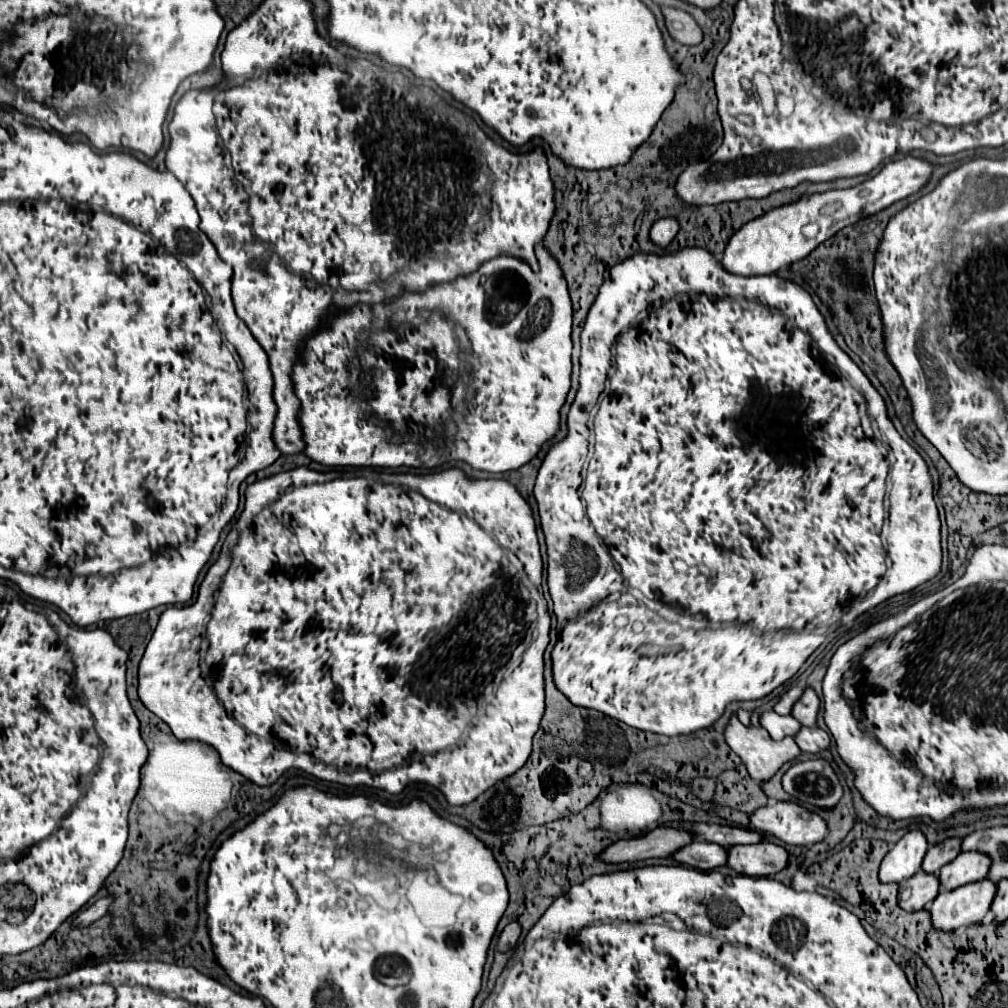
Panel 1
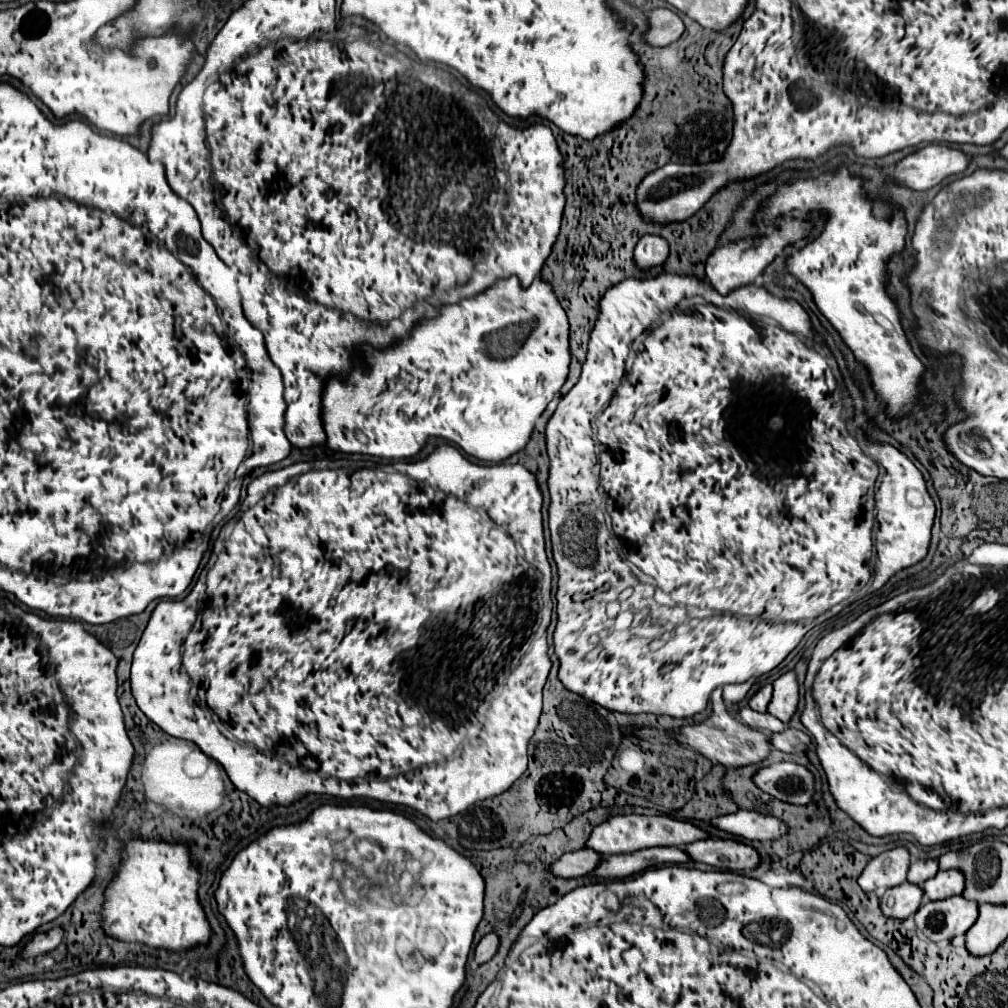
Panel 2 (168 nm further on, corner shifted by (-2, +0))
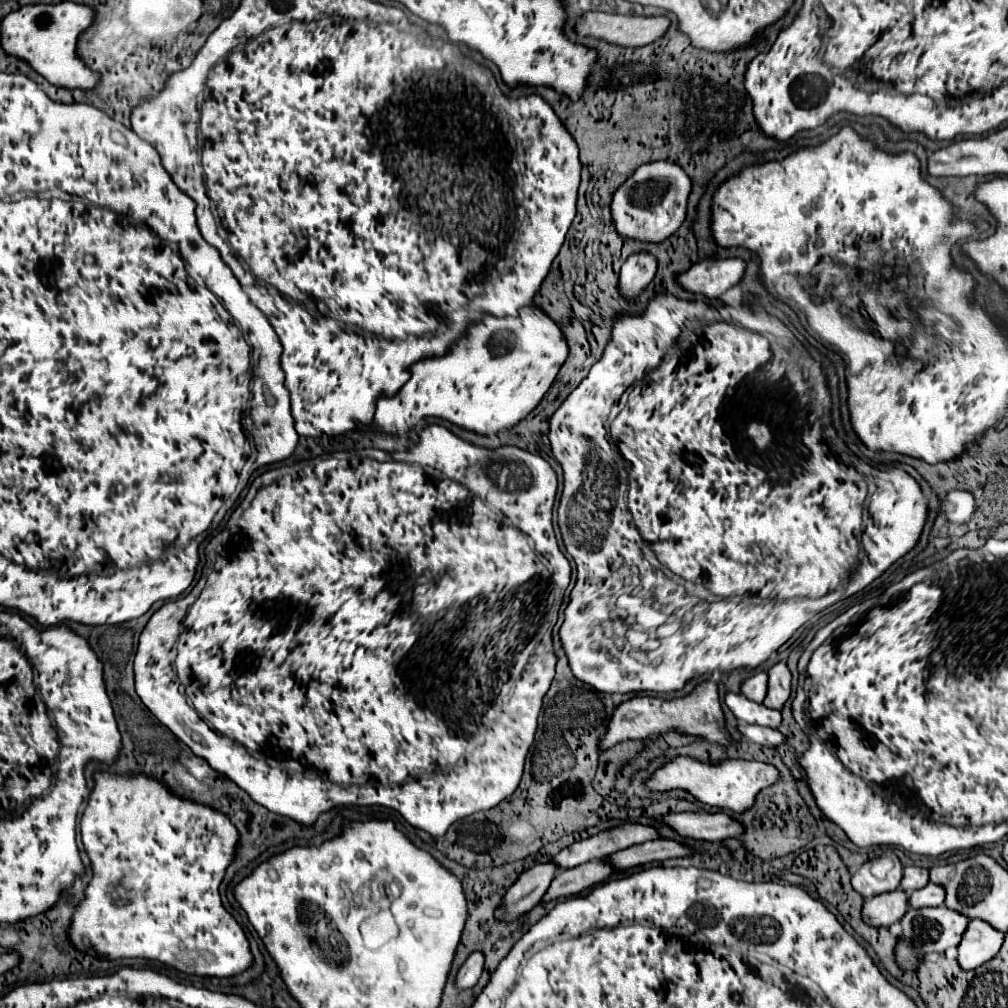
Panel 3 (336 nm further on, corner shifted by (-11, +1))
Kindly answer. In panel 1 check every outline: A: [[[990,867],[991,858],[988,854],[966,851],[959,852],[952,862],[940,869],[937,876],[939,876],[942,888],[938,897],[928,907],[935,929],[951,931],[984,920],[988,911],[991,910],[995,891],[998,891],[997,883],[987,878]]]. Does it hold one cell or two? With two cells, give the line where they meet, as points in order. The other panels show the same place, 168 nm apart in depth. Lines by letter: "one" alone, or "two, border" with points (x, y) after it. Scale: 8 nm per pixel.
A: two, border (986, 878), (984, 877), (978, 881), (960, 885), (953, 889), (942, 888)

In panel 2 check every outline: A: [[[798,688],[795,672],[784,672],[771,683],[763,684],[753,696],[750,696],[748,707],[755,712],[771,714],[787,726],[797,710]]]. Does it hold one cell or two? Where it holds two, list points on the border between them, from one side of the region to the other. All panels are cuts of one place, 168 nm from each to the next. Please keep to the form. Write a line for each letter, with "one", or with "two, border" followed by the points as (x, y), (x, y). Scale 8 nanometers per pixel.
A: two, border (771, 682), (771, 698), (766, 706), (767, 712)

